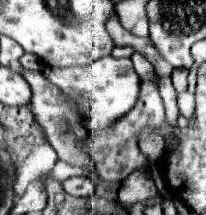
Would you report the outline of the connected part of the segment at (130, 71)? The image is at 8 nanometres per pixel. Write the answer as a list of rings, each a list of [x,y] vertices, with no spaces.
[[[105,56],[99,60],[93,60],[87,66],[71,66],[71,68],[43,68],[43,74],[49,82],[59,86],[73,102],[77,102],[85,124],[91,132],[99,132],[107,128],[111,122],[127,114],[139,96],[139,76],[133,68],[131,58],[113,58]]]

